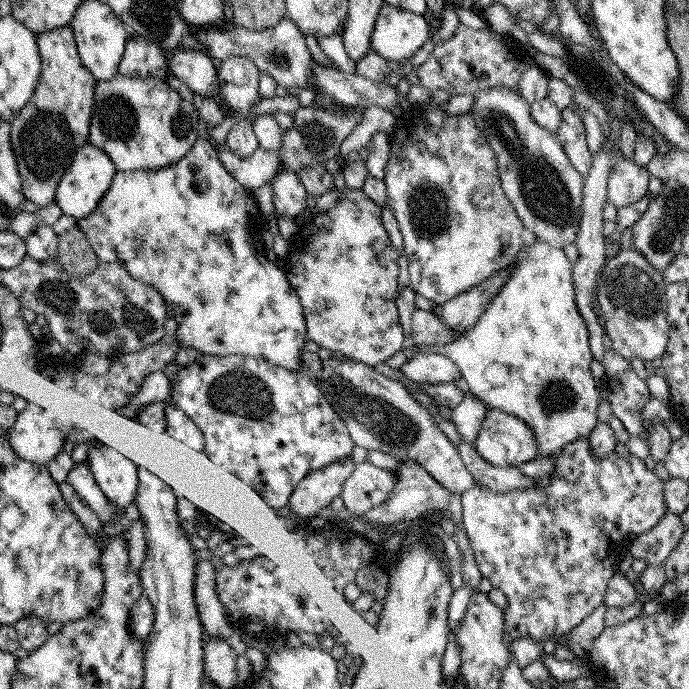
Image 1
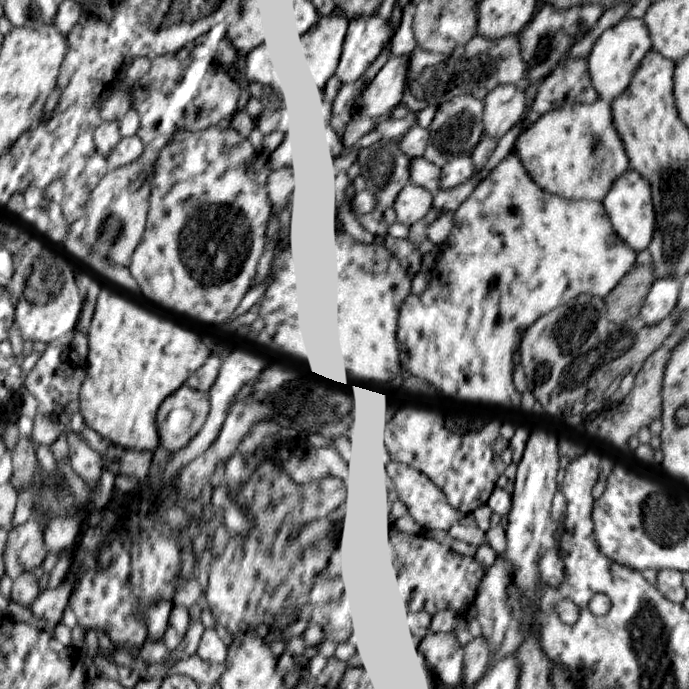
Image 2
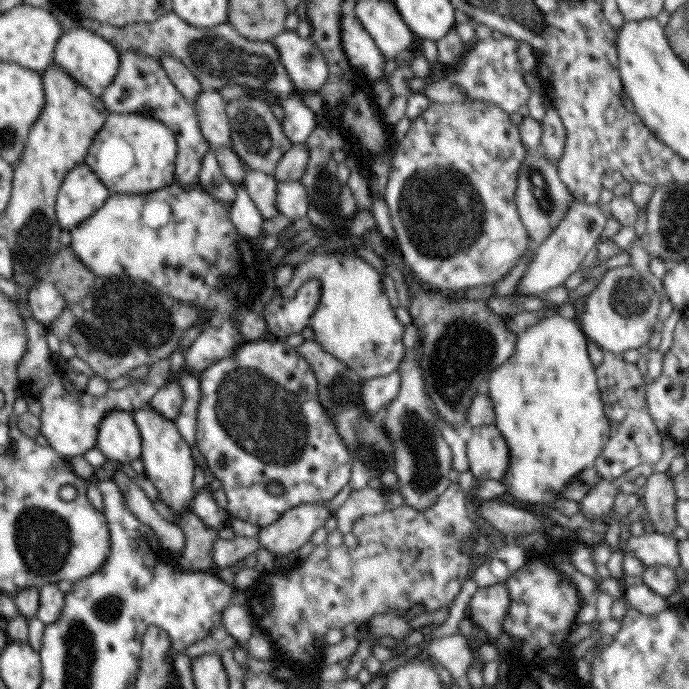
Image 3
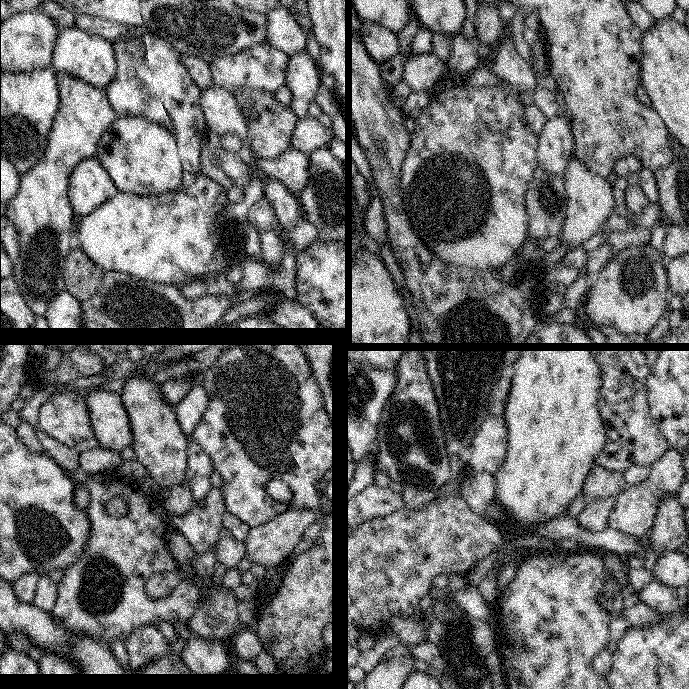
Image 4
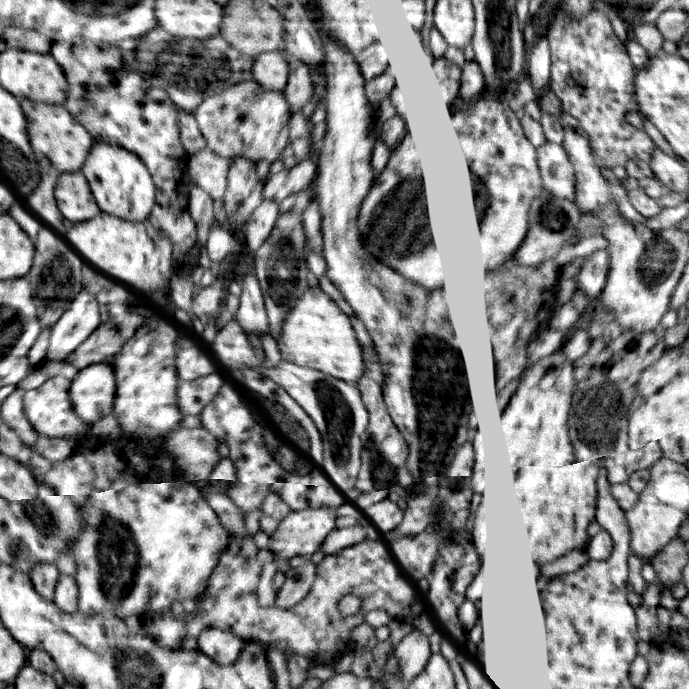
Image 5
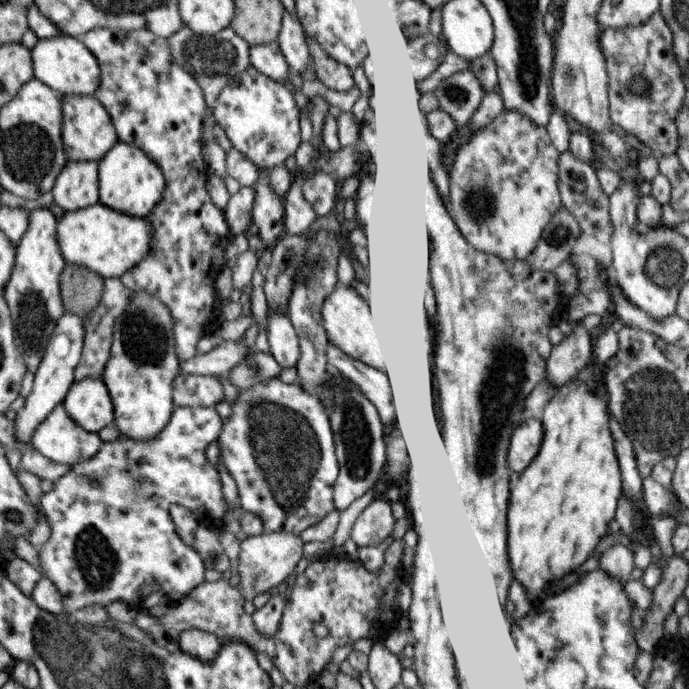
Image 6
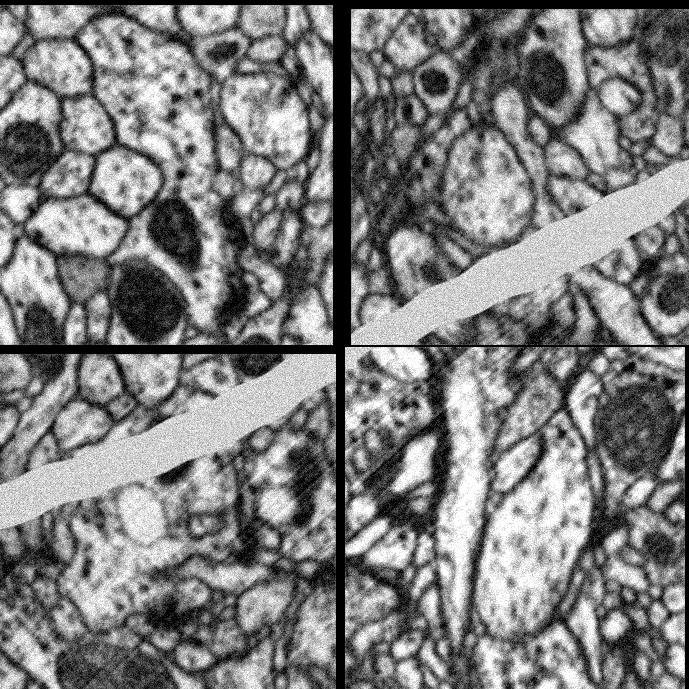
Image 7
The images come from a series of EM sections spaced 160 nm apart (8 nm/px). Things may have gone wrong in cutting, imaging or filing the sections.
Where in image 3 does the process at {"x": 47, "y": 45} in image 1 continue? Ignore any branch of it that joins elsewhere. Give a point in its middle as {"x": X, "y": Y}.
{"x": 72, "y": 117}

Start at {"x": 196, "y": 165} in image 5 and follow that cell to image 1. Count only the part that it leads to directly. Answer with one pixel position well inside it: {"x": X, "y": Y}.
{"x": 194, "y": 70}

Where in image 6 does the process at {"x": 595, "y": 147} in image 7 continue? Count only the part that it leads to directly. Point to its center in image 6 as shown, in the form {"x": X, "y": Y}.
{"x": 651, "y": 269}

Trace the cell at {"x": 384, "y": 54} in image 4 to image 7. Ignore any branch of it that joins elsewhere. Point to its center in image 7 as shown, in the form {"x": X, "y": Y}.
{"x": 409, "y": 46}

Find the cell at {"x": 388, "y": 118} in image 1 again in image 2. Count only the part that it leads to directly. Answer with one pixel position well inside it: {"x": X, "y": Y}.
{"x": 342, "y": 103}

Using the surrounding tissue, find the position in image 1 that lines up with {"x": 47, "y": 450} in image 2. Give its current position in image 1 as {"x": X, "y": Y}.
{"x": 644, "y": 452}

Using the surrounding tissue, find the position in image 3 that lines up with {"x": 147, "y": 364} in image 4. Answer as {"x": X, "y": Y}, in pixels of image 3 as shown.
{"x": 156, "y": 368}

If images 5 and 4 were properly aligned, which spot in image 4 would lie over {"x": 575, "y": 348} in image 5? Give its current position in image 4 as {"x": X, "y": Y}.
{"x": 587, "y": 335}

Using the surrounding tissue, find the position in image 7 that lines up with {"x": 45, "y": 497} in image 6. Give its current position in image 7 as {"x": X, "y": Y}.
{"x": 71, "y": 522}

